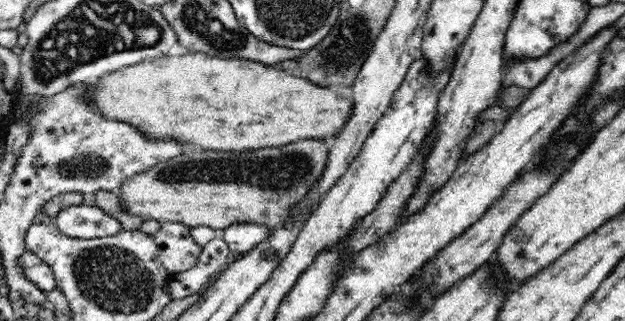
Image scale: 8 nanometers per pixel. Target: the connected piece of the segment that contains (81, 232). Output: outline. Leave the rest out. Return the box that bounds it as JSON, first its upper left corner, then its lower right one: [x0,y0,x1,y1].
[54,205,122,239]

